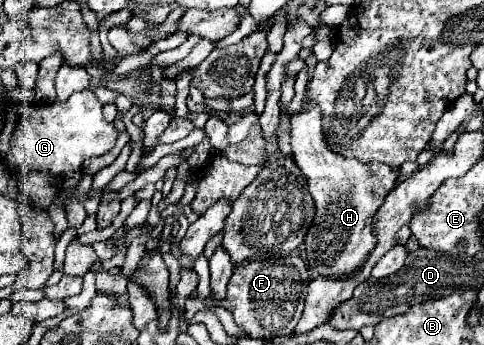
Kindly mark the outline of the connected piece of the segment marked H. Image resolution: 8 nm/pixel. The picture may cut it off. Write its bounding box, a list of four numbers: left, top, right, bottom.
[290,109,398,277]

